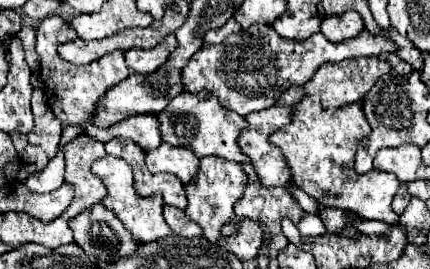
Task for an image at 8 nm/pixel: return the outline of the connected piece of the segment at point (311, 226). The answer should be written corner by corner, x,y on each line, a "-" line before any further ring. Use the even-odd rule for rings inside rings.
304,214
298,226
300,226
302,236
318,236
318,234
326,232
324,224
320,222
320,218
318,216
310,216
310,214

